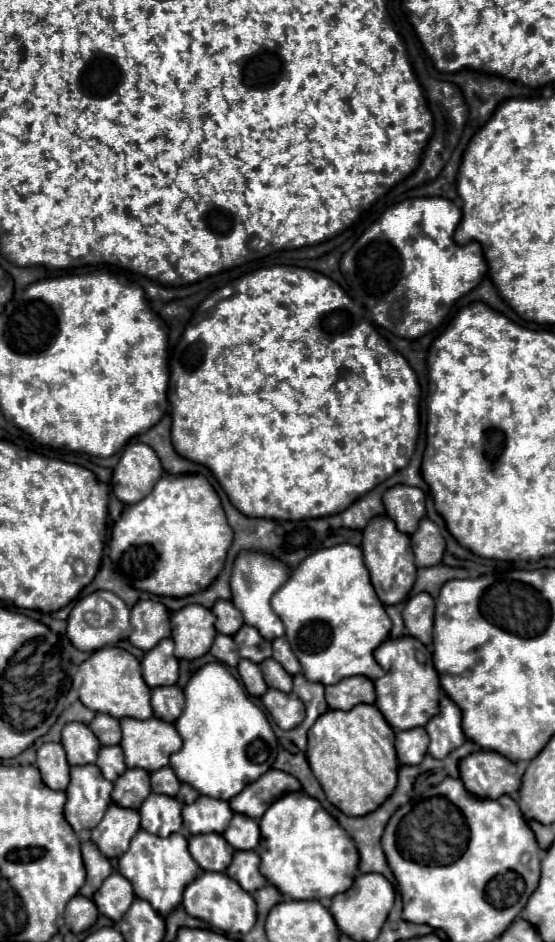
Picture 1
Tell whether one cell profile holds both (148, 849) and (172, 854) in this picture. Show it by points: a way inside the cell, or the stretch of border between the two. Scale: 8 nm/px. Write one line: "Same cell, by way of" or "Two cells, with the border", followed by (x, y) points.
Same cell, by way of (151, 849), (162, 845)

